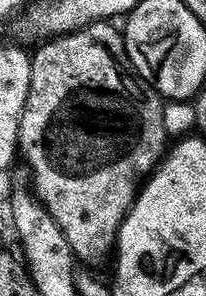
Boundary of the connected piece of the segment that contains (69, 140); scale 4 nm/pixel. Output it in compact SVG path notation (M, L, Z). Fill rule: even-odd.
M93 20L88 26L78 28L63 36L47 39L45 42L39 43L42 45L38 49L33 49L30 57L28 98L24 102L24 110L18 127L18 152L21 159L23 156L27 166L30 167L30 176L34 179L32 191L40 203L46 207L48 214L52 214L52 218L60 226L64 238L68 238L75 257L81 263L83 260L86 263L83 265L86 266L94 266L90 264L100 263L109 252L111 255L115 251L118 228L126 215L130 213L130 209L133 208L140 185L161 164L162 157L168 151L168 137L164 130L164 114L162 113L163 97L159 96L155 88L151 88L146 81L138 77L138 72L132 66L132 62L126 53L121 31L117 27L113 28L112 25L113 23L104 20Z

